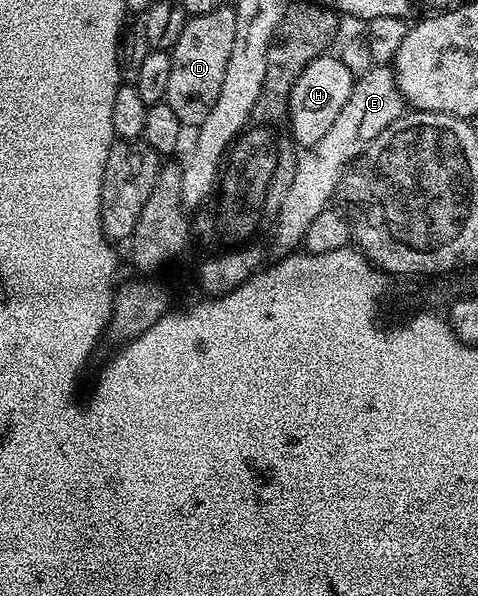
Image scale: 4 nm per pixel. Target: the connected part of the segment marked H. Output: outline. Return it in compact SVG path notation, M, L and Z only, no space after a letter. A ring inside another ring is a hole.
M327 52L319 58L313 58L294 80L288 103L288 123L293 139L299 147L316 144L316 140L320 140L320 136L328 132L329 126L336 121L340 108L344 108L354 87L356 75L345 66L341 57L334 55L333 58L332 55L333 53Z

